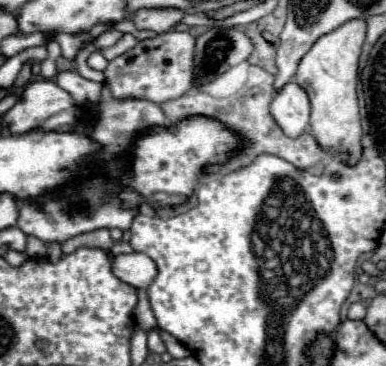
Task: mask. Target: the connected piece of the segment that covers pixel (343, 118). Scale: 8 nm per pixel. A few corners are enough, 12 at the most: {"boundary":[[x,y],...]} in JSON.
{"boundary":[[367,22],[323,34],[295,82],[311,100],[311,134],[361,156],[359,56]]}

